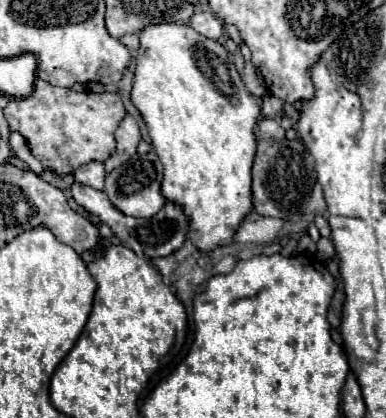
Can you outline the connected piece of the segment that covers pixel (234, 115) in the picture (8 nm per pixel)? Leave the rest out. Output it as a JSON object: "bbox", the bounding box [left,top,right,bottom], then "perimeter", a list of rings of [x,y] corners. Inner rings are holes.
{"bbox":[131,24,261,252],"perimeter":[[[181,24],[147,26],[139,38],[141,46],[135,56],[137,70],[131,100],[145,120],[155,154],[165,168],[161,186],[163,196],[185,212],[189,220],[189,238],[201,252],[229,246],[233,244],[237,228],[253,210],[251,166],[257,146],[255,126],[261,118],[259,102],[247,92],[227,48],[221,42],[211,42]]]}

